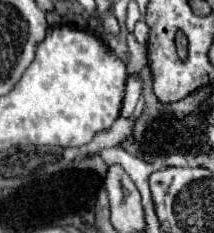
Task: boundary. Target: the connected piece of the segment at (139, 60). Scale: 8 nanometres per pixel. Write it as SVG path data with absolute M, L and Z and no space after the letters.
M128 34L128 48L130 48L130 60L128 60L128 74L138 76L140 70L148 64L146 60L146 46L138 44L132 34Z

